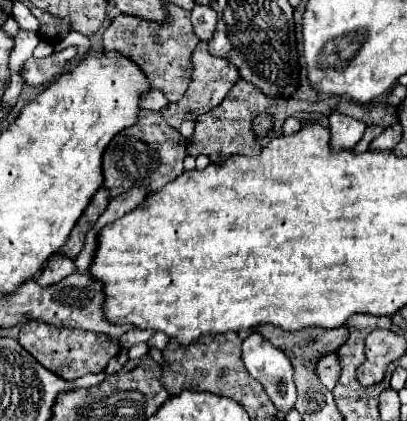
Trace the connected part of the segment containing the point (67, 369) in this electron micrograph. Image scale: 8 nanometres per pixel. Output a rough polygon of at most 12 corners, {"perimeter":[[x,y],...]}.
{"perimeter":[[26,322],[18,342],[44,368],[74,380],[120,352],[98,332]]}

